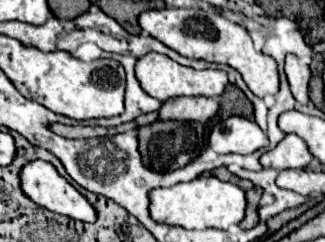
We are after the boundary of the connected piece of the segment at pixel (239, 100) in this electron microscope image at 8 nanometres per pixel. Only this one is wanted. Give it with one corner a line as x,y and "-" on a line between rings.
228,85
224,89
224,93
220,97
220,111
218,111
220,119
228,119
232,115
252,119
252,105
236,85

